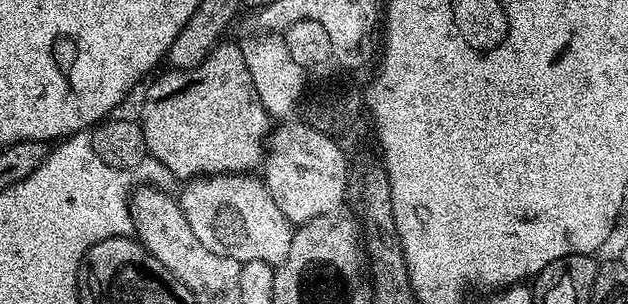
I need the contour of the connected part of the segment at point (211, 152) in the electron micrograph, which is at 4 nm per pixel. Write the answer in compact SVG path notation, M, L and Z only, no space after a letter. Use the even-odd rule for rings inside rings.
M221 42L205 60L193 68L166 71L154 84L148 85L139 121L147 138L149 156L156 163L162 164L173 178L256 173L267 155L271 117L263 102L259 102L259 94L255 94L255 82L251 82L251 70L247 70L247 62L240 47L236 43Z

